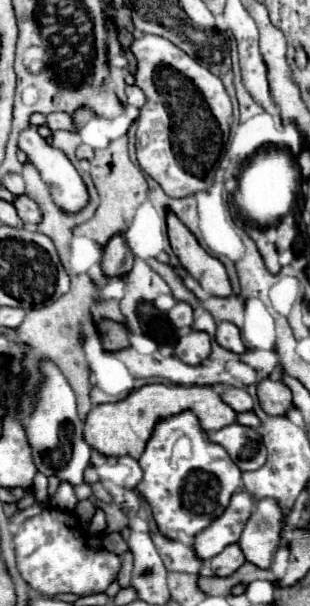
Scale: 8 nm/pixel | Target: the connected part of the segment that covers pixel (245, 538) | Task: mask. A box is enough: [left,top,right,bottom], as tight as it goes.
[240,499,284,569]

